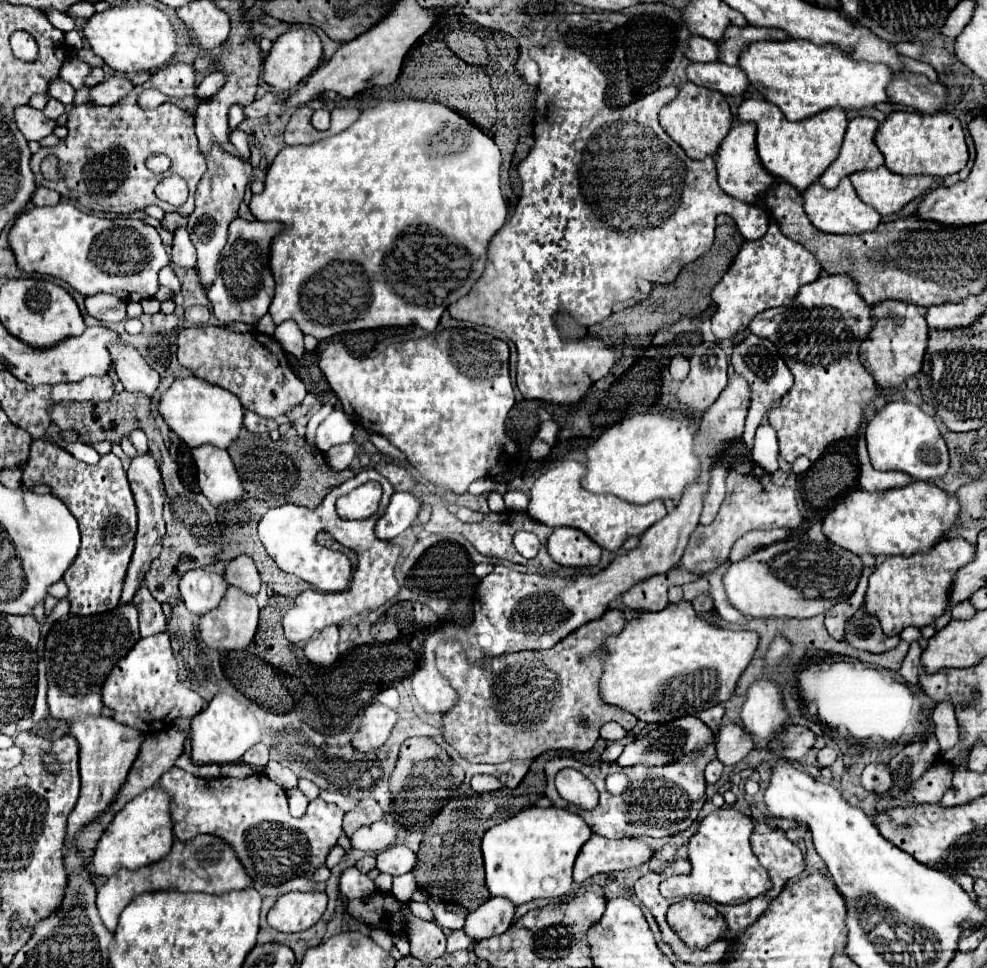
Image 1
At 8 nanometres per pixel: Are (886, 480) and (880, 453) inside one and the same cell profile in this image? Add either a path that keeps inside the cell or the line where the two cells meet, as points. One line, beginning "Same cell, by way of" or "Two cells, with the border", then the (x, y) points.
Two cells, with the border (863, 431), (867, 441), (867, 451), (875, 469), (879, 471), (902, 471), (910, 475), (914, 480)

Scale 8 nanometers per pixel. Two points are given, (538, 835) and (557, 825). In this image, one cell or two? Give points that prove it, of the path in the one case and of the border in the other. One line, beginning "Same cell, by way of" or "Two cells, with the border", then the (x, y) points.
Same cell, by way of (547, 827)

